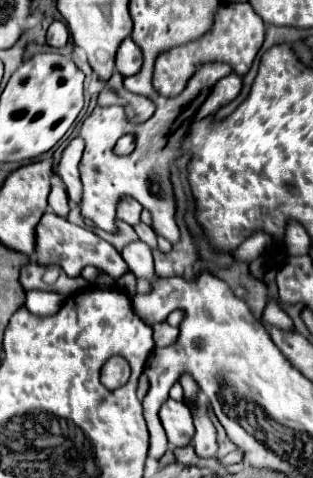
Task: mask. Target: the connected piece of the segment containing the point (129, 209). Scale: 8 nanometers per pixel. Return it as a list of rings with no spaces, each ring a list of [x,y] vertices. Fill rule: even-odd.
[[[121,197],[121,201],[117,203],[117,219],[129,223],[129,225],[137,225],[139,223],[139,215],[141,215],[143,207],[139,201],[135,201],[133,197]]]

